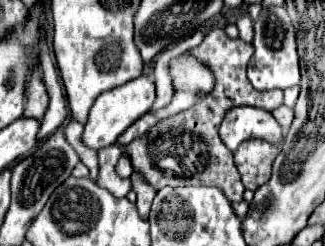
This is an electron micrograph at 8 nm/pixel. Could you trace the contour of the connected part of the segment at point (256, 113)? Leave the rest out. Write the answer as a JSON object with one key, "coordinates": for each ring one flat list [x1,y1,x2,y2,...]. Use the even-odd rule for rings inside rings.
{"coordinates":[[238,106,226,114,220,126,220,138,232,152,236,152,242,142,252,138,278,146,284,137,280,125,270,112,254,106]]}

